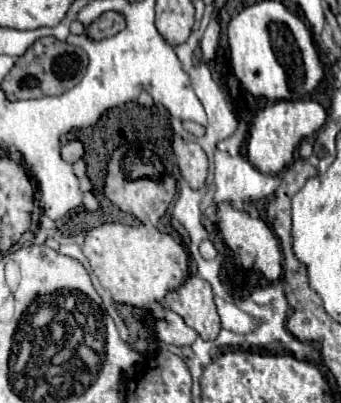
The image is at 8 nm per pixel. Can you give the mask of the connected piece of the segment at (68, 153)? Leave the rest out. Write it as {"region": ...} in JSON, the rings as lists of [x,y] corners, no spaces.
{"region":[[[72,140],[72,142],[66,142],[64,146],[62,146],[62,158],[66,160],[66,162],[76,162],[76,160],[80,160],[84,156],[84,148],[82,148],[82,144],[78,142],[78,140]]]}

